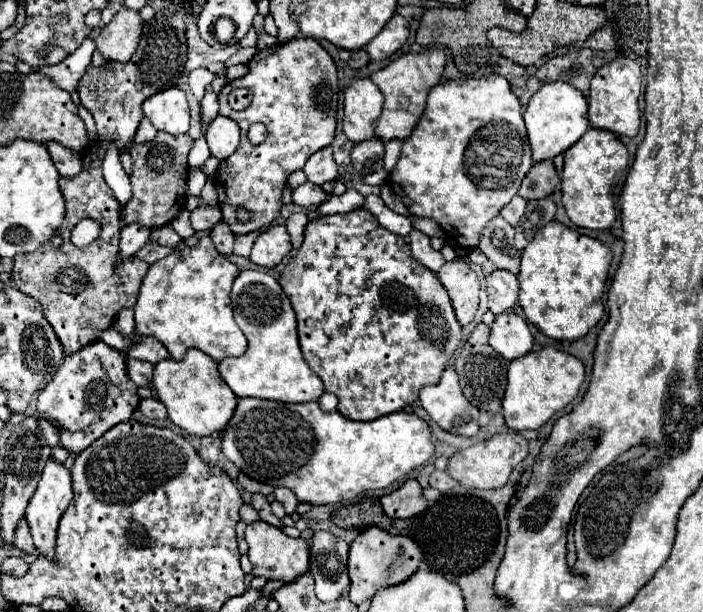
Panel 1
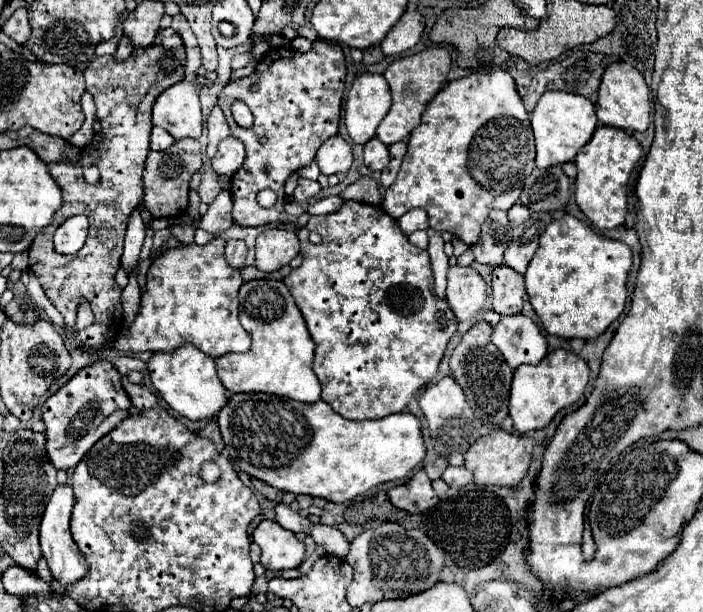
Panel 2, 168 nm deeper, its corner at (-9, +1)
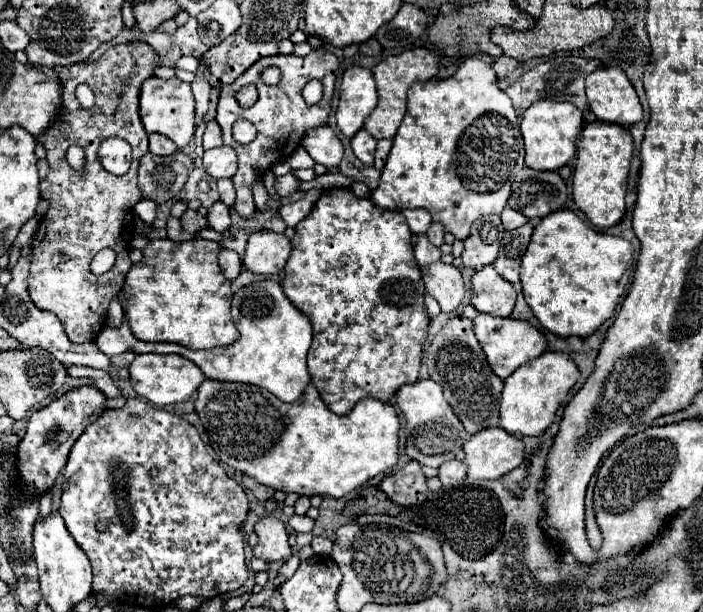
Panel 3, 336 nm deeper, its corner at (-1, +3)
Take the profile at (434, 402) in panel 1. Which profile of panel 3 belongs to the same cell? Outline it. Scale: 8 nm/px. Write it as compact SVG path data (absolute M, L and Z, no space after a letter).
M431 378L417 380L415 384L403 386L397 394L397 406L401 408L401 412L405 414L405 420L407 420L405 452L411 460L417 460L419 464L439 468L441 464L453 460L469 438L467 430L463 430L463 424L453 414L449 402L443 398L441 386L437 382L433 382Z

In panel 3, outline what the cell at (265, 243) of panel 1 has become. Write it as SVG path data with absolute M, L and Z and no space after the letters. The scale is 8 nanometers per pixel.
M255 232L243 256L243 266L253 274L279 274L291 254L291 242L285 234Z

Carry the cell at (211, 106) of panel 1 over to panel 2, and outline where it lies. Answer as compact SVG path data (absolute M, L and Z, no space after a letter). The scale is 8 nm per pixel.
M217 104L217 106L213 106L213 110L211 110L209 118L207 118L207 138L209 138L209 142L207 142L207 156L209 156L209 158L215 156L217 144L219 144L223 138L227 138L229 134L231 134L231 132L229 132L229 124L227 124L227 120L225 120L225 116L223 116L223 110L221 110L219 104Z

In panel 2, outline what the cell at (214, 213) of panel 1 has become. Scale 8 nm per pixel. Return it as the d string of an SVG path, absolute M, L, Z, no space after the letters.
M227 190L219 192L219 196L217 196L217 198L213 200L213 204L209 206L207 214L201 216L199 226L201 226L205 232L209 232L209 234L219 236L221 232L225 232L225 230L233 224L233 220L231 220L231 206L233 206L231 194L229 194Z

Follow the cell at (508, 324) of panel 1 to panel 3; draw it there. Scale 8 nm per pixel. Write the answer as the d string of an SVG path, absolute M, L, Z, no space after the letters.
M479 314L477 318L473 318L473 332L475 332L485 356L487 356L487 362L489 362L491 370L501 380L505 380L521 364L539 358L547 348L547 340L545 340L543 332L539 332L535 326L531 326L525 320L497 318L497 316L491 316L491 314Z

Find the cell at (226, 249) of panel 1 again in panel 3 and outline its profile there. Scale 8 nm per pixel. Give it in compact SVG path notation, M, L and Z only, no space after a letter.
M223 248L221 254L219 254L219 266L221 266L225 278L229 282L233 282L239 276L239 272L241 272L241 258L233 250L225 250Z

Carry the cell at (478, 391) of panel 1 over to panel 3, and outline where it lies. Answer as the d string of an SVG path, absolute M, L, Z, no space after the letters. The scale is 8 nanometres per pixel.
M463 314L453 316L441 332L433 338L427 356L429 378L439 382L447 402L453 412L465 426L469 434L475 434L485 428L499 426L499 398L503 390L503 380L495 378L491 368L487 366L485 354L473 334L473 322Z

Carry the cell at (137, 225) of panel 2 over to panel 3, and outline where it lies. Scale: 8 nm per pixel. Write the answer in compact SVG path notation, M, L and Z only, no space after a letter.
M263 280L261 292L237 292L233 296L233 320L239 330L239 340L229 346L213 348L213 350L189 350L177 344L147 344L137 340L127 322L123 320L121 328L105 326L97 334L97 346L107 354L115 356L127 350L139 352L159 352L159 354L181 354L195 362L201 372L211 380L225 380L225 382L245 382L259 388L269 390L283 402L295 402L303 394L305 386L309 384L307 372L307 350L311 346L311 322L307 316L285 296L279 282Z

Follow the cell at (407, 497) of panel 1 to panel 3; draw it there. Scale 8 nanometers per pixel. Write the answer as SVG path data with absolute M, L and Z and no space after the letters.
M411 460L381 482L381 490L399 506L415 506L427 498L427 482L421 464Z

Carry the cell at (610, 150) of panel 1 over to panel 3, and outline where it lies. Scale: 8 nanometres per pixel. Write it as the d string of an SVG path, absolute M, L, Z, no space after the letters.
M595 120L581 130L577 140L577 164L573 172L573 200L577 208L599 228L615 226L625 214L631 158L633 138L627 128Z

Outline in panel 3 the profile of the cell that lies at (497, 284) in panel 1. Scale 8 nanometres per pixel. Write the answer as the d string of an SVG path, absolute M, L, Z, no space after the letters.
M493 266L477 270L471 278L471 286L473 286L471 304L479 312L487 312L491 316L501 316L501 318L511 316L517 292L507 280L503 280L495 272Z

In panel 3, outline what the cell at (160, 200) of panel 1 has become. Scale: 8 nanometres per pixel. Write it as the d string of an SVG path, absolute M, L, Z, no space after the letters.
M147 152L139 160L139 188L143 192L143 198L151 198L157 204L163 204L163 202L177 198L193 168L195 168L195 164L183 152L175 152L175 154L171 154L171 158L159 158L159 156Z

